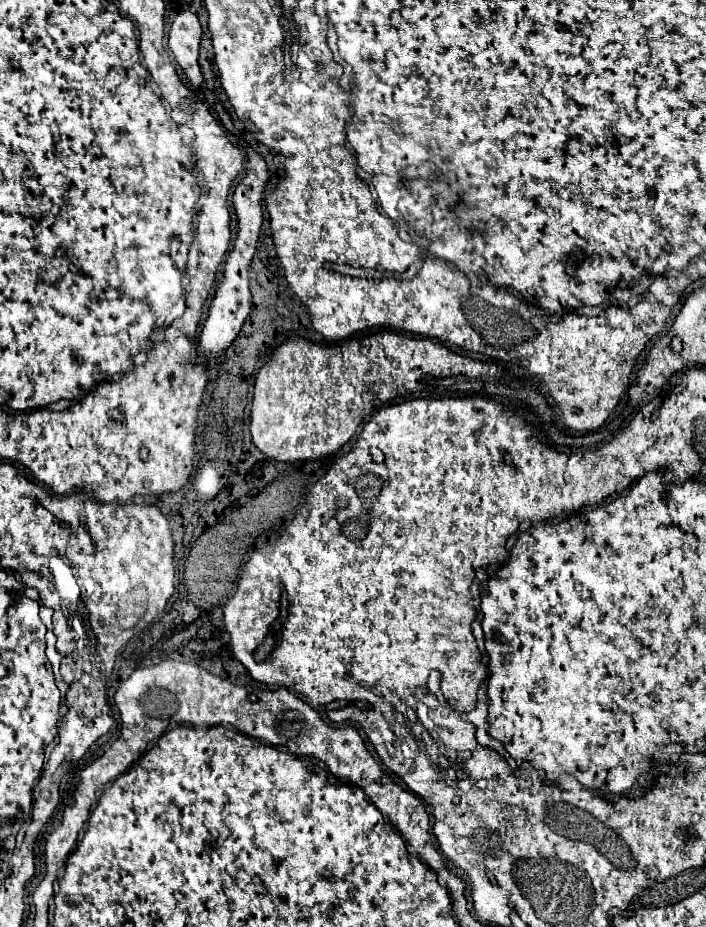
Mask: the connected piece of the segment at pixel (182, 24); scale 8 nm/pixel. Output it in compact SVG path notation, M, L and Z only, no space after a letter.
M183 12L175 18L169 32L169 50L183 68L185 76L193 86L201 86L203 74L199 68L199 42L201 42L201 24L193 12Z

